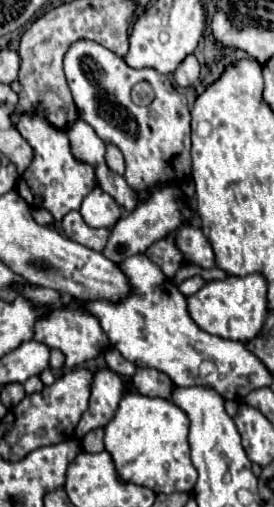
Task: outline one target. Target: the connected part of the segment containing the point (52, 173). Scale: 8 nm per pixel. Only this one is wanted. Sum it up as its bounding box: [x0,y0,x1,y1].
[16,113,96,221]

